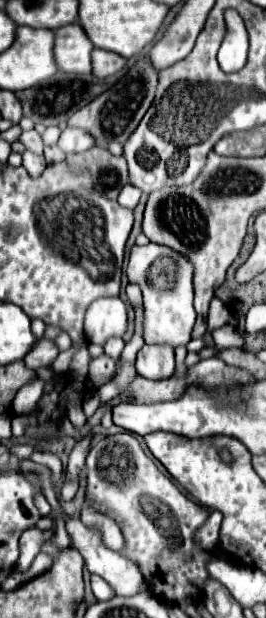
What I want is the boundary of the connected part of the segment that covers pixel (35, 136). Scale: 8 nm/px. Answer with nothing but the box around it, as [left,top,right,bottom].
[20,130,44,152]

